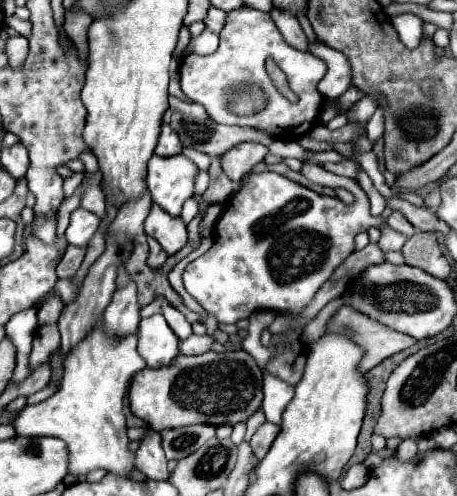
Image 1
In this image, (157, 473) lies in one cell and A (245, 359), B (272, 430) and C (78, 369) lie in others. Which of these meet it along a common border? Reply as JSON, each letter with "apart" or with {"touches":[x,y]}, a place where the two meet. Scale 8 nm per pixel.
{"A":{"touches":[153,429]},"B":"apart","C":{"touches":[134,461]}}

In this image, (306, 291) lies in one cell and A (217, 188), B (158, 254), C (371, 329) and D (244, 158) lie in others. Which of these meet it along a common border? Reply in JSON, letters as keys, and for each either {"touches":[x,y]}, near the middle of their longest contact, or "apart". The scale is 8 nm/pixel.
{"A":{"touches":[234,193]},"B":"apart","C":"apart","D":{"touches":[245,174]}}

